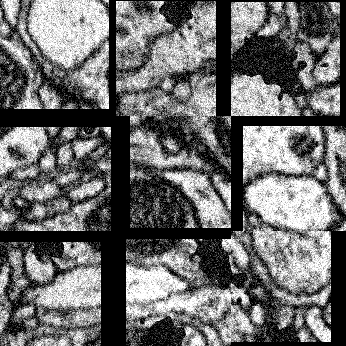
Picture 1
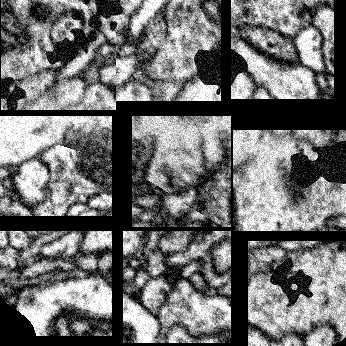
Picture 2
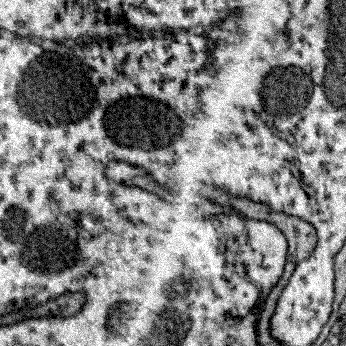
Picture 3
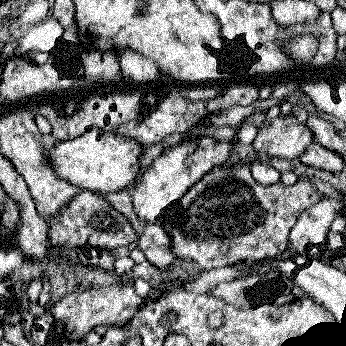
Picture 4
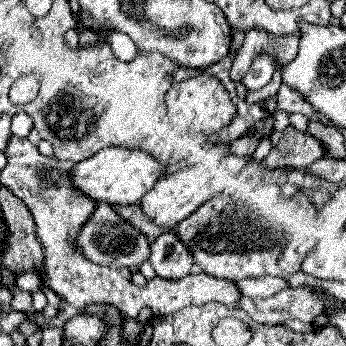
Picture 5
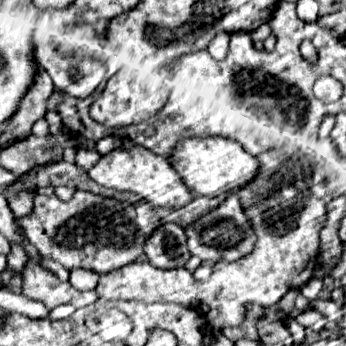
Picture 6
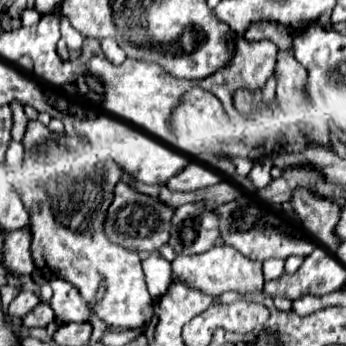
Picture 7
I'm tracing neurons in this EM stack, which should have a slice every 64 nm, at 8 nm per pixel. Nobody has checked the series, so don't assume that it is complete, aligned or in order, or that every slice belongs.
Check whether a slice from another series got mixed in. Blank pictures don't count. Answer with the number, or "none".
3

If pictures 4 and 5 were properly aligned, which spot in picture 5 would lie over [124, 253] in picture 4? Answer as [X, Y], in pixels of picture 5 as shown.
[130, 271]

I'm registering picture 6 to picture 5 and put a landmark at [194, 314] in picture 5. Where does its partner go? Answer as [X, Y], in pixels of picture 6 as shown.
[146, 307]

